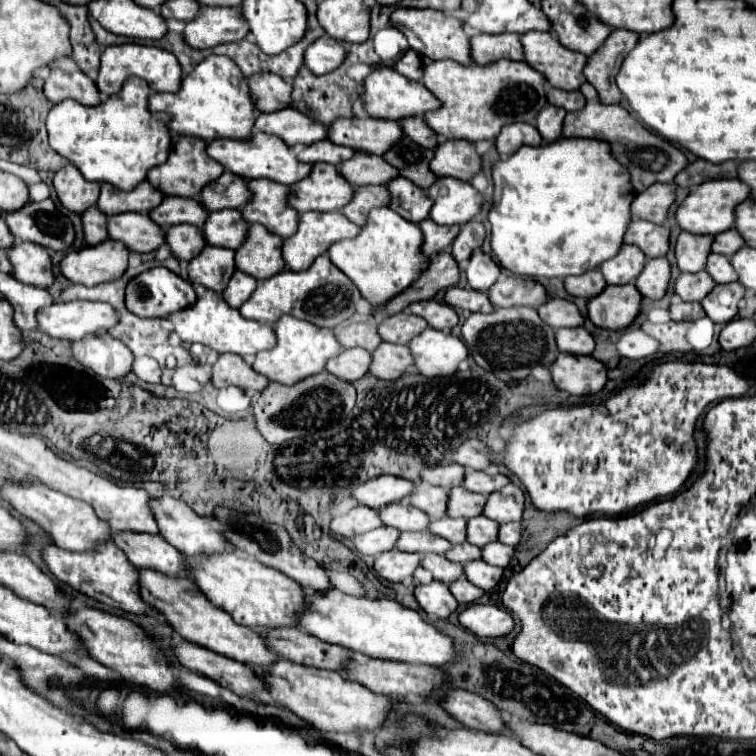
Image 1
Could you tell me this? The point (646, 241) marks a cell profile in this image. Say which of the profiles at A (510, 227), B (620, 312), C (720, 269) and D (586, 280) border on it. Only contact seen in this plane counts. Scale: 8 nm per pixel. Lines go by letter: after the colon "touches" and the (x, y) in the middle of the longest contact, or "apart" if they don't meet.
A: touches (625, 231)
B: apart
C: apart
D: apart

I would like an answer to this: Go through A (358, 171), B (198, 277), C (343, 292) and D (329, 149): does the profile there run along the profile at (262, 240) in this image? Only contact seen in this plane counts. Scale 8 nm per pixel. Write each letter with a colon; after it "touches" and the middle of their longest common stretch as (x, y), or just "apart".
A: apart
B: touches (234, 260)
C: touches (271, 275)
D: apart

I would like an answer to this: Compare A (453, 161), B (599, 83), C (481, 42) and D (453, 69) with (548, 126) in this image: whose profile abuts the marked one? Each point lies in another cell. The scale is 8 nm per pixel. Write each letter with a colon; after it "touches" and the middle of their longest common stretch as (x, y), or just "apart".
A: apart
B: apart
C: apart
D: touches (537, 113)

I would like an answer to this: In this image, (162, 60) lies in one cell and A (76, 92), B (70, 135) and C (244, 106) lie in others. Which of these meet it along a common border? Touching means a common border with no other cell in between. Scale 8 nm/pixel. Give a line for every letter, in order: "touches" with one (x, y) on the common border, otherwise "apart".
A: touches (98, 88)
B: touches (127, 78)
C: touches (170, 91)

